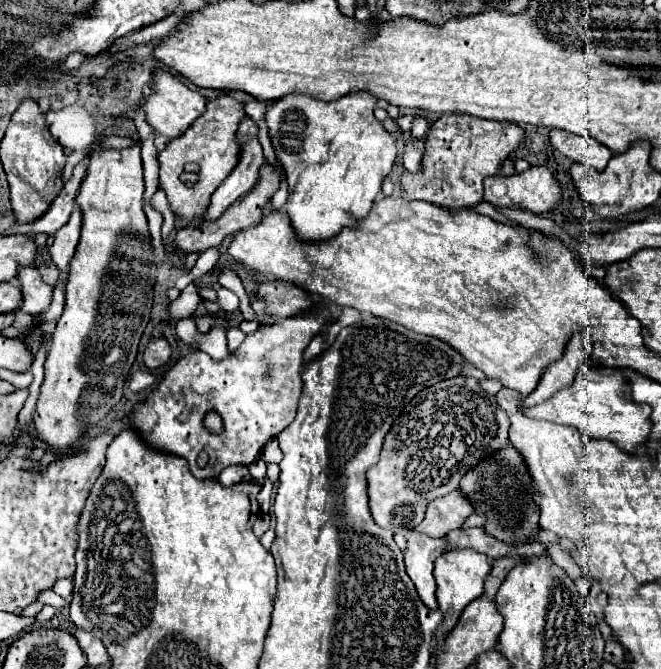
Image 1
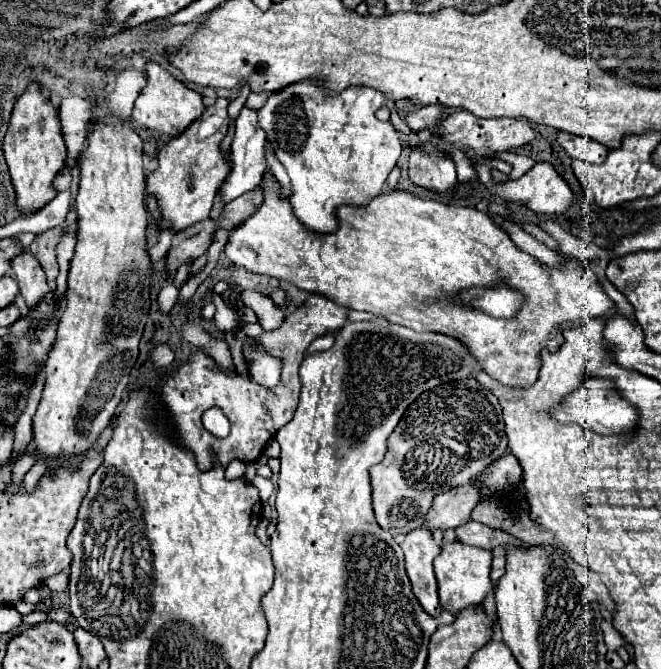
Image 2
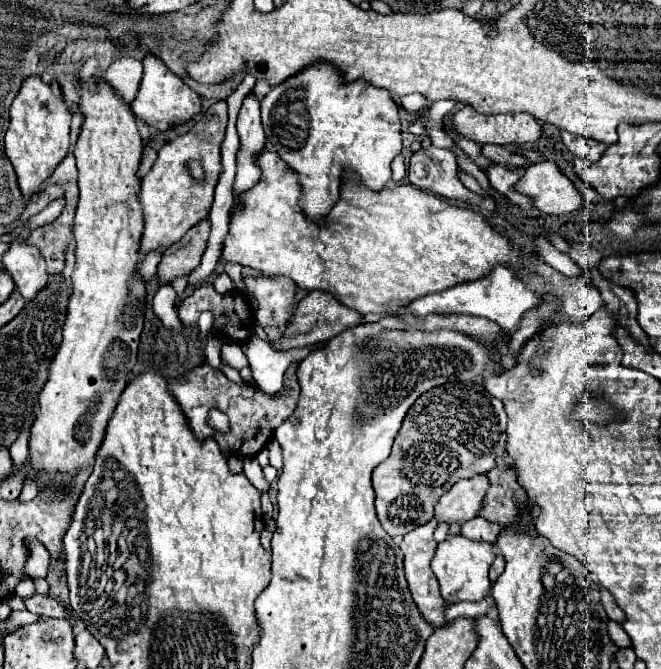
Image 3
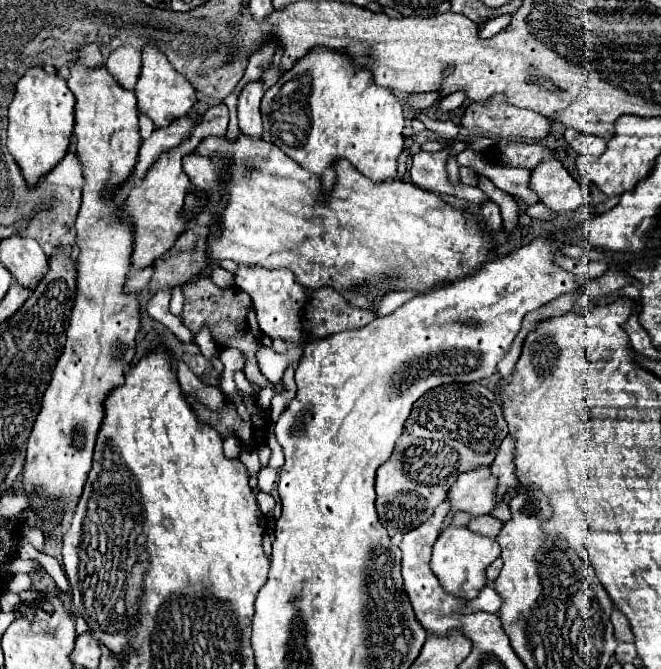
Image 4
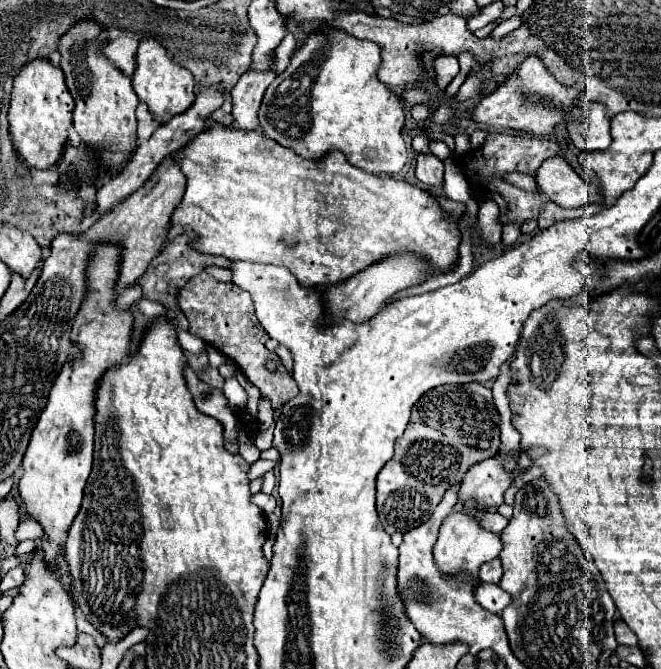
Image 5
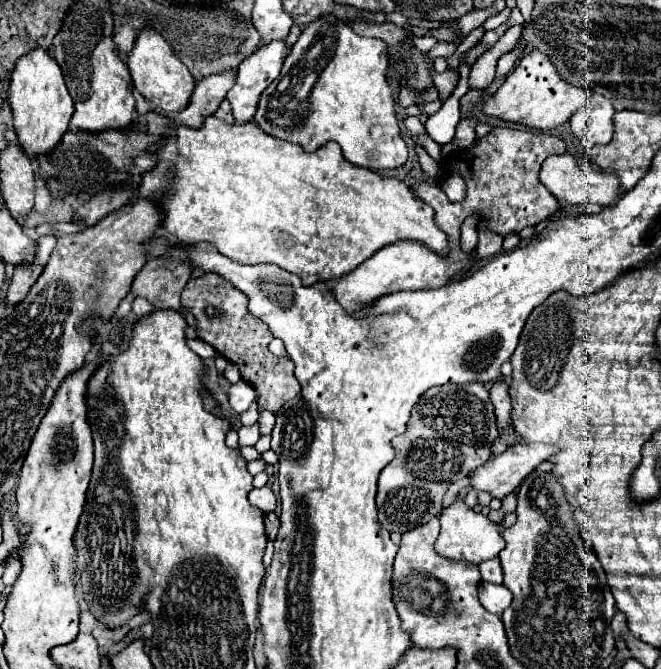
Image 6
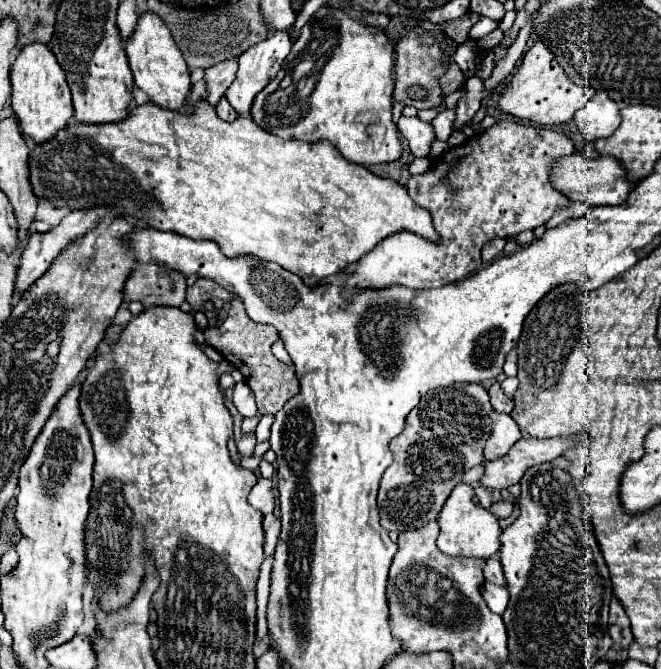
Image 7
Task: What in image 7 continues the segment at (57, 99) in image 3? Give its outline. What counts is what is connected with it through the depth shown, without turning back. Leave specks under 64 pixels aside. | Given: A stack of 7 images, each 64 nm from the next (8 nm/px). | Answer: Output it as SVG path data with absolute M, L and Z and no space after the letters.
M40 42L22 48L12 64L10 80L12 80L12 108L18 116L24 136L28 136L36 144L54 138L56 132L68 124L68 118L74 114L74 108L64 70L60 68L56 56L52 56L52 50Z

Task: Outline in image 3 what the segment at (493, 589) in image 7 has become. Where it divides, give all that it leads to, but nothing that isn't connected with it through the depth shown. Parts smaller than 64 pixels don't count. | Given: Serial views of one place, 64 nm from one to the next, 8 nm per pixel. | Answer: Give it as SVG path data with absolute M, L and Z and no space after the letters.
M488 594L484 596L482 600L478 602L458 602L458 604L452 604L448 606L448 612L446 612L446 618L448 620L456 620L460 616L466 616L466 618L476 618L476 616L482 616L488 612L490 606L494 606L494 598Z

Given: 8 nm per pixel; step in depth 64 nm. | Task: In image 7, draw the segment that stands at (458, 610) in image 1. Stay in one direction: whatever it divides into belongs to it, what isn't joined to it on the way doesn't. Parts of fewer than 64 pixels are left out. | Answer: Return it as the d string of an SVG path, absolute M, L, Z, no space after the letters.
M456 484L452 496L446 500L440 516L440 536L438 548L448 556L472 556L472 558L490 558L500 548L500 526L498 520L480 504L474 502L474 488L470 484Z

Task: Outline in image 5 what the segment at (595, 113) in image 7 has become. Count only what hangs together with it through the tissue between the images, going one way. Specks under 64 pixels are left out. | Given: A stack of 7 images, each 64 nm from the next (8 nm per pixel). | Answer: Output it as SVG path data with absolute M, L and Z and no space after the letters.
M600 102L590 104L581 121L568 122L568 132L572 142L584 152L606 150L612 142L606 106Z

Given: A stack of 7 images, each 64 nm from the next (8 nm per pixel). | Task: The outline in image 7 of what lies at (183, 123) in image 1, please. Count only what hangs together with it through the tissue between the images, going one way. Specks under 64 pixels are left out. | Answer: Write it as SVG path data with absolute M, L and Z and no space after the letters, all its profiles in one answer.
M144 12L138 18L134 34L124 44L130 70L134 74L134 84L148 94L154 104L160 104L168 110L178 110L184 106L190 92L190 72L182 58L180 48L176 46L170 28L154 12Z

